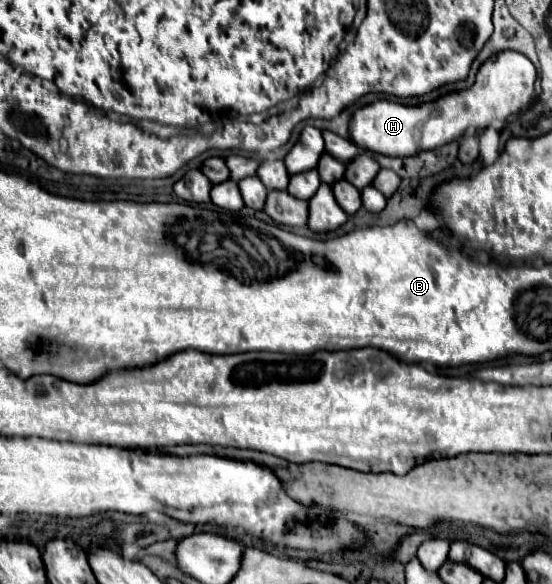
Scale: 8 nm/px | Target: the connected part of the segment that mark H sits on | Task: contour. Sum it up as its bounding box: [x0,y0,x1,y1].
[349,52,535,156]

